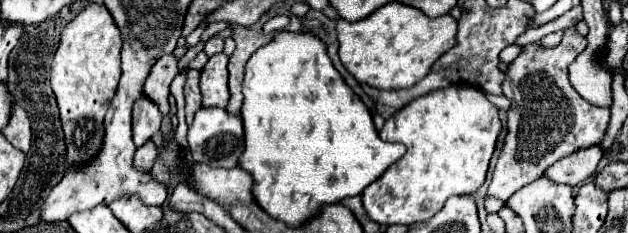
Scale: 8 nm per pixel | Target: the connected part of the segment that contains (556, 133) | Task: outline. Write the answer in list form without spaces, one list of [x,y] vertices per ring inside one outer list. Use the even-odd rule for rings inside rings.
[[[564,31],[558,47],[544,49],[538,43],[526,45],[522,53],[510,63],[504,95],[512,101],[508,109],[508,135],[504,149],[494,167],[494,177],[488,187],[488,197],[510,199],[520,187],[536,181],[546,167],[558,159],[590,145],[598,145],[606,133],[610,111],[584,103],[568,81],[568,65],[586,47],[586,39],[574,31]]]

